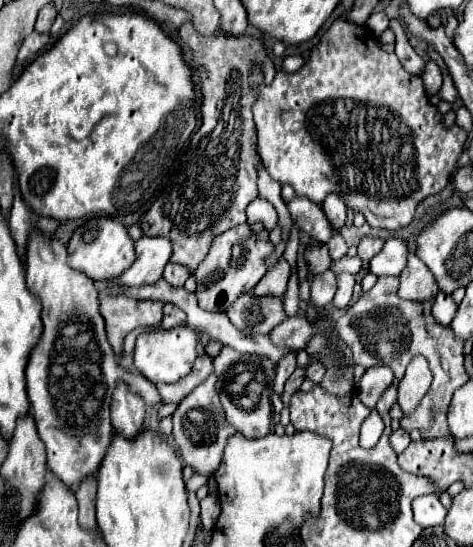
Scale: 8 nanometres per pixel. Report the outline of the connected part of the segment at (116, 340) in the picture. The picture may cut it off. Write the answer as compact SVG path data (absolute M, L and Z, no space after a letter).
M101 295L101 315L105 319L107 339L115 351L121 355L123 339L129 331L137 327L159 327L163 301L115 301L113 295Z

